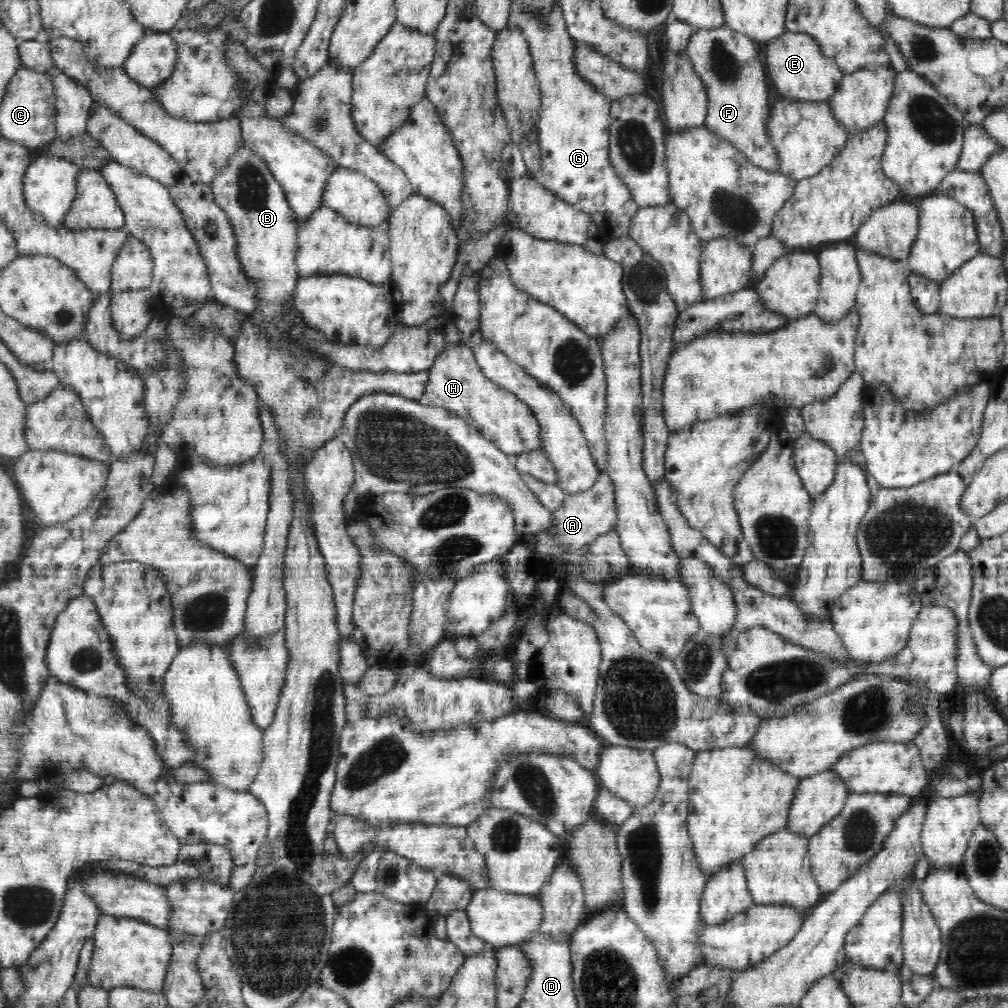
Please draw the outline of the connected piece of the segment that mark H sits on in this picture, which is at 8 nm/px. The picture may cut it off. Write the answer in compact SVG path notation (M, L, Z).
M464 343L446 346L436 358L434 365L428 370L429 377L425 389L425 403L435 407L448 409L460 416L468 425L474 426L482 437L490 439L496 446L508 454L522 454L540 448L540 424L526 403L521 402L512 392L497 385L496 382L484 377L476 363L474 351Z

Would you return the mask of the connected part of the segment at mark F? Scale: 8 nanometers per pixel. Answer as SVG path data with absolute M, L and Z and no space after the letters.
M724 24L720 28L696 30L690 38L686 55L702 79L708 95L708 110L703 126L730 141L752 164L776 171L780 159L766 133L770 118L768 80L756 49L756 42L752 38Z

